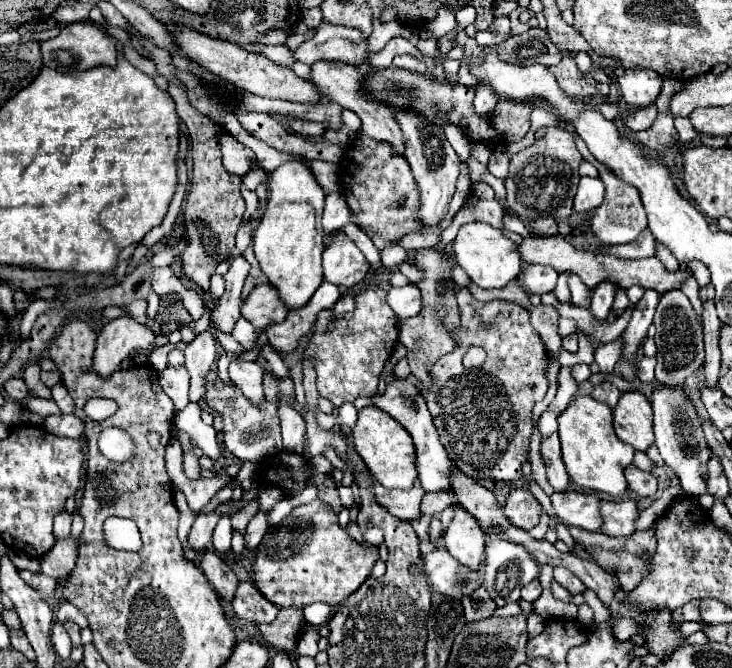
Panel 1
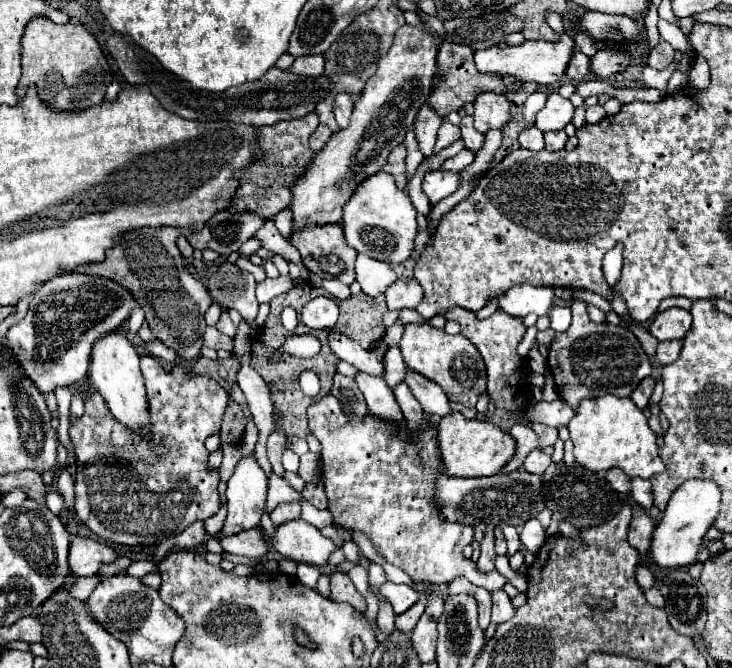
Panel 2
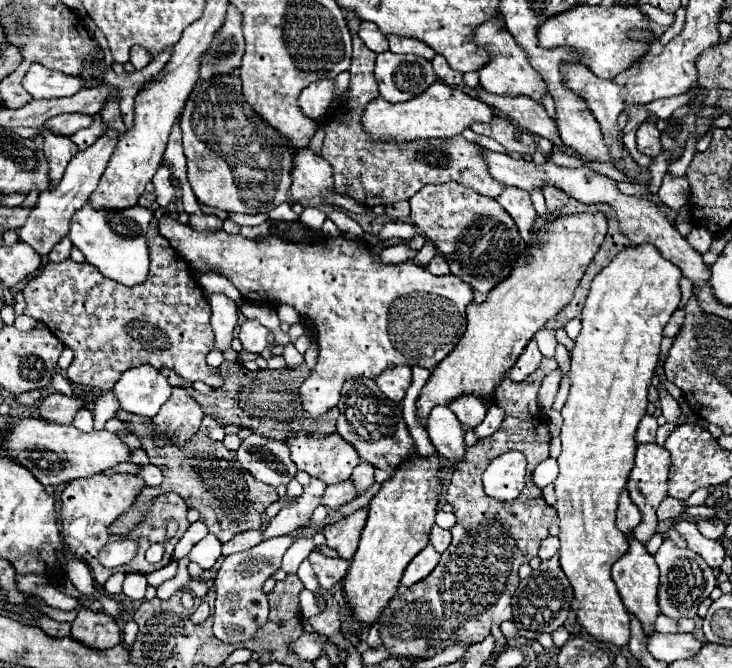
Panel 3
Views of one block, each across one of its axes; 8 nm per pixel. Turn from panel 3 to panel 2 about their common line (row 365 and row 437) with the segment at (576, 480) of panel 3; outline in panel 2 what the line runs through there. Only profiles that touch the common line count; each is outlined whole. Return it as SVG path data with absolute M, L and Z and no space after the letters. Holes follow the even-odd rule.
M602 396L598 400L582 400L576 416L568 424L568 430L574 442L576 462L592 472L606 472L618 466L628 476L650 478L666 470L666 464L658 454L656 434L648 426L648 418L644 416L644 412L630 398Z

